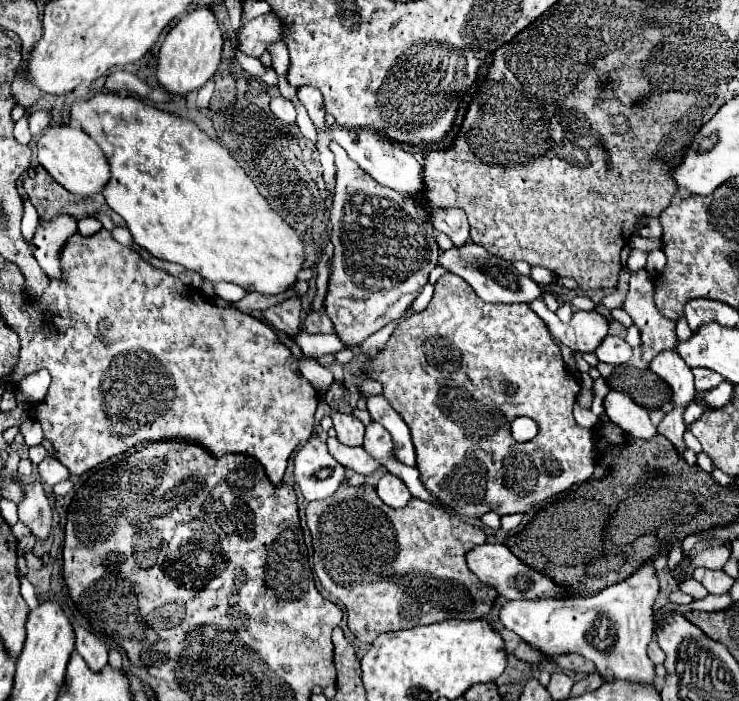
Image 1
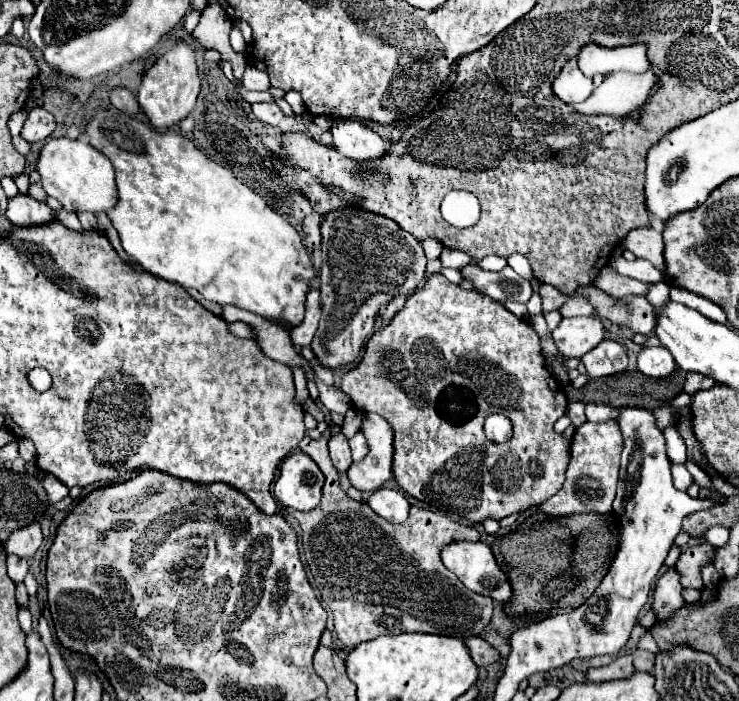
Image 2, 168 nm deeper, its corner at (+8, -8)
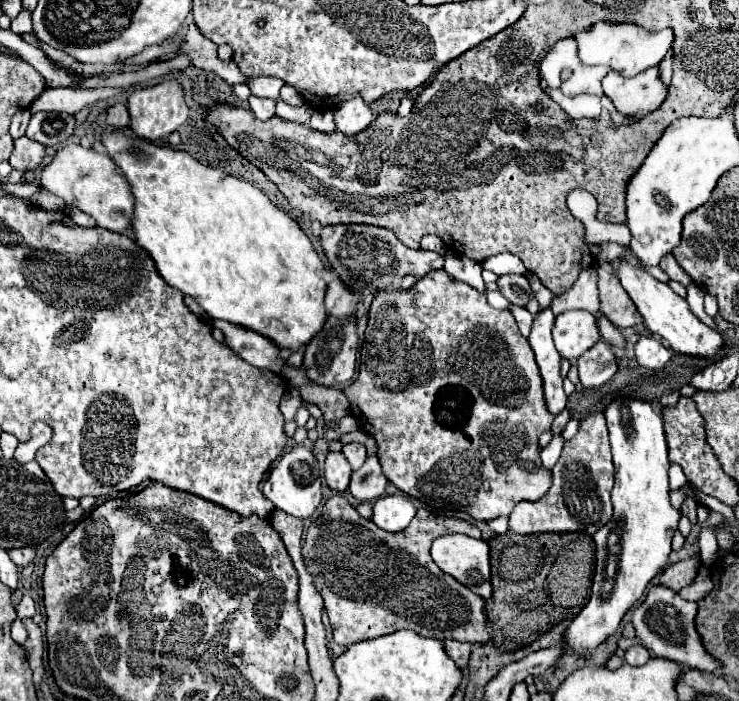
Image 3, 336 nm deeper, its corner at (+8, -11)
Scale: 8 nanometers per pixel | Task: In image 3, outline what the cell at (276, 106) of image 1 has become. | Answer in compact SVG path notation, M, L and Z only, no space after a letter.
M250 95L248 103L250 103L250 109L254 111L254 115L260 121L268 121L276 115L276 101L272 101L272 99L260 99L260 97Z

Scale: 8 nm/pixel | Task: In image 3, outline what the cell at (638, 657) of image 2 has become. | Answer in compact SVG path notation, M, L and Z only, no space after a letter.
M634 645L634 647L630 647L630 649L626 651L624 661L626 661L628 665L640 667L640 665L644 665L644 663L650 661L650 651L648 651L646 647L642 647L642 645Z

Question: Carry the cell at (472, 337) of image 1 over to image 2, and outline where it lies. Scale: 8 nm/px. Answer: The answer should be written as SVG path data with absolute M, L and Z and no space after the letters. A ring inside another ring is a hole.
M432 274L426 278L426 284L414 292L414 296L410 296L404 304L402 310L396 312L396 316L378 332L372 334L372 338L368 340L366 348L364 348L364 356L358 362L356 368L352 368L350 372L346 372L342 376L342 386L340 386L352 400L352 404L356 406L356 410L360 412L376 412L382 418L388 420L392 432L394 432L394 458L392 458L392 474L394 480L398 482L398 486L408 492L410 496L414 496L416 500L422 500L426 504L434 504L434 506L444 506L448 502L450 510L458 512L464 520L468 520L470 524L482 522L486 518L494 518L494 520L502 520L514 512L524 512L526 508L538 506L544 500L548 500L550 496L554 496L566 478L566 466L570 462L570 442L562 438L562 434L556 434L552 430L554 422L566 414L566 398L564 394L558 390L550 370L546 368L544 356L540 352L540 340L538 334L534 332L534 328L522 320L516 318L512 312L508 312L500 302L490 300L490 296L482 296L476 290L464 290L452 282L448 282L442 274ZM500 412L506 414L512 422L514 434L508 442L504 444L496 444L490 442L484 436L482 424L486 420L486 416Z

